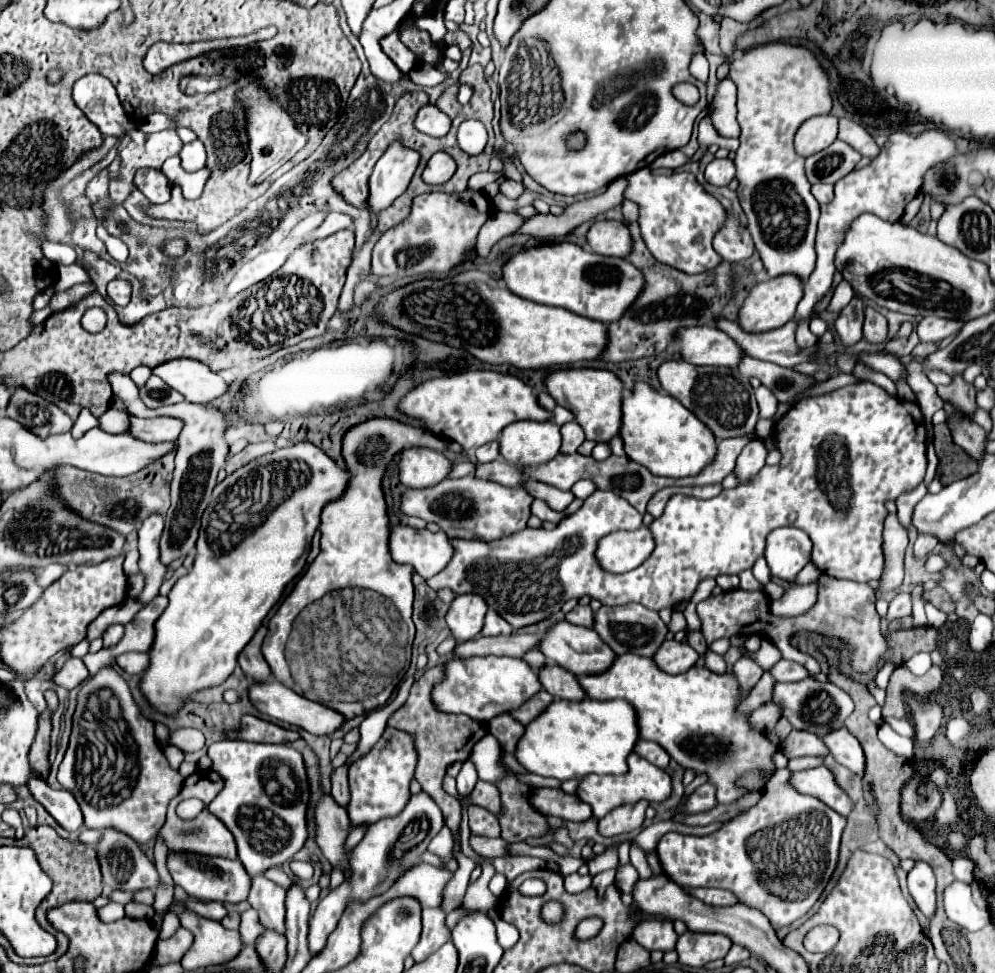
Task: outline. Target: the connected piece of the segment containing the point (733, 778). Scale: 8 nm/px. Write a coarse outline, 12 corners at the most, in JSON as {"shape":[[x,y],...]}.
{"shape":[[619,655],[579,677],[591,699],[627,699],[641,739],[721,783],[723,805],[775,773],[779,747],[739,705],[733,673],[669,675]]}

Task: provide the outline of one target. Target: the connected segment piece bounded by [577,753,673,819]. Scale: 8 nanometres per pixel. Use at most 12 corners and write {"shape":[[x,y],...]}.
{"shape":[[631,753],[627,775],[583,777],[577,797],[597,819],[641,799],[661,803],[667,771]]}

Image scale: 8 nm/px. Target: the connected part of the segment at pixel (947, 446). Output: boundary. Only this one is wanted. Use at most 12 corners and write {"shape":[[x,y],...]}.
{"shape":[[947,423],[935,425],[937,479],[949,485],[977,473],[979,463],[953,443]]}

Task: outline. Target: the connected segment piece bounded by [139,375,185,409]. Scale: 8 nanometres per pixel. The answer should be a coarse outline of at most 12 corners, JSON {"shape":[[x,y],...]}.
{"shape":[[157,375],[139,391],[149,409],[181,403],[185,397],[169,389]]}

